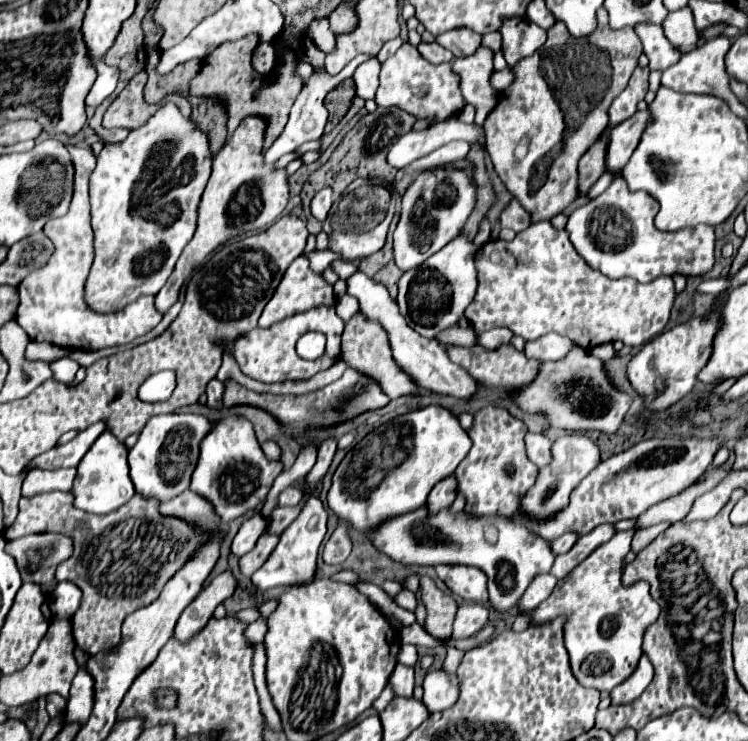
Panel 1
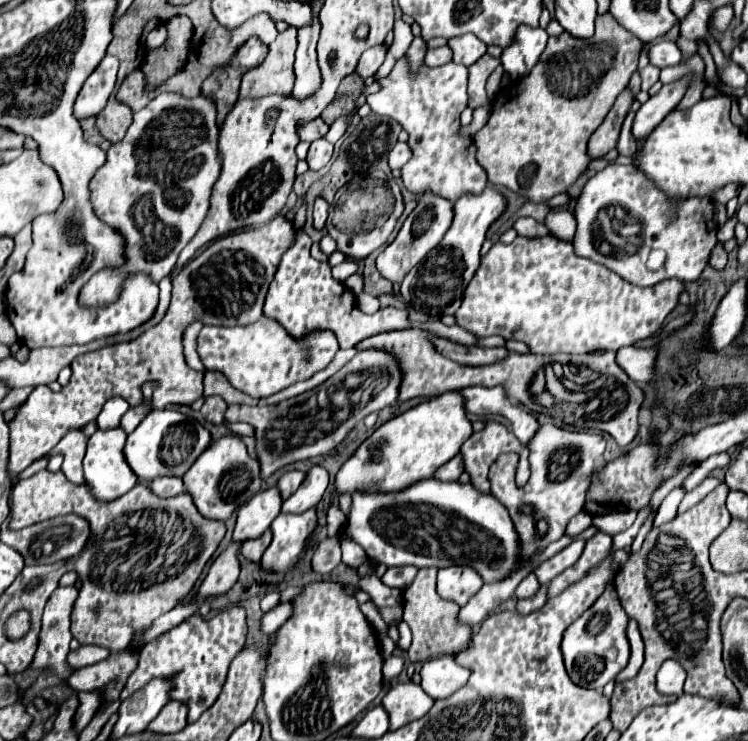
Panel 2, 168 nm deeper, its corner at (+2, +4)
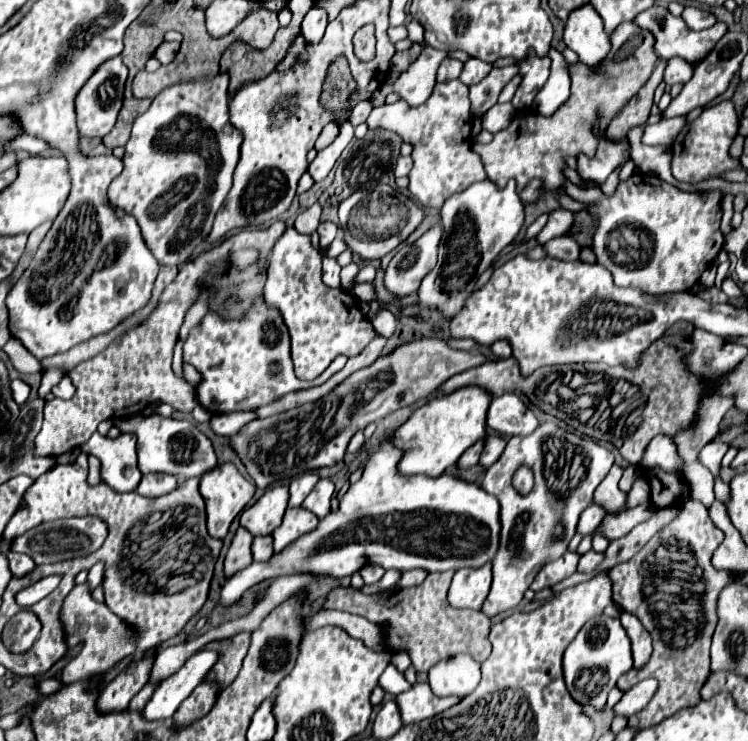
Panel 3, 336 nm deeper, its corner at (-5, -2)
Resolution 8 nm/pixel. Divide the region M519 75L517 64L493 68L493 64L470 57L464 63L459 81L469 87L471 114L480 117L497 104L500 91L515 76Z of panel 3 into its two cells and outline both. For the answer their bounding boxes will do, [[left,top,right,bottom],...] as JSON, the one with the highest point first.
[[459,57,493,87],[469,64,519,117]]

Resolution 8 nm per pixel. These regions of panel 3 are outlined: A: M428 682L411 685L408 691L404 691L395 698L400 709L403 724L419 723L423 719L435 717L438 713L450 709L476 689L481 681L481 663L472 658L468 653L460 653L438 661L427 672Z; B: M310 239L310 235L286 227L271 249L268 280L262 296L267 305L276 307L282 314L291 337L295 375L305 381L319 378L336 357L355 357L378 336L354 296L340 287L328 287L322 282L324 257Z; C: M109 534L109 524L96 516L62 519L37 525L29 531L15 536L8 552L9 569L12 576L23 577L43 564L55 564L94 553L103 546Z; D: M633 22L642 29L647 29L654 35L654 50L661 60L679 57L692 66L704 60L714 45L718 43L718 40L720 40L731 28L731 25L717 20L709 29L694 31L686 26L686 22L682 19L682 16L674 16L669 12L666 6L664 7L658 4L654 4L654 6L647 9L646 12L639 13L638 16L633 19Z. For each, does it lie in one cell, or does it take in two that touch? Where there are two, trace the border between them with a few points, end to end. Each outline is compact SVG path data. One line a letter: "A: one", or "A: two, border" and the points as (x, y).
A: two, border (428, 682), (427, 684), (437, 696), (455, 695), (461, 697)
B: one
C: two, border (10, 550), (28, 555), (36, 566)
D: one

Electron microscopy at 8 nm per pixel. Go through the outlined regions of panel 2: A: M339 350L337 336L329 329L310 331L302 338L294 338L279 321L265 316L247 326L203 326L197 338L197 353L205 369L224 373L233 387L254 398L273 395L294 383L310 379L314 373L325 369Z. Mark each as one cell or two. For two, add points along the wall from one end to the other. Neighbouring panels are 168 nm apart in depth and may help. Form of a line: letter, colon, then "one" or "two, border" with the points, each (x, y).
A: one

